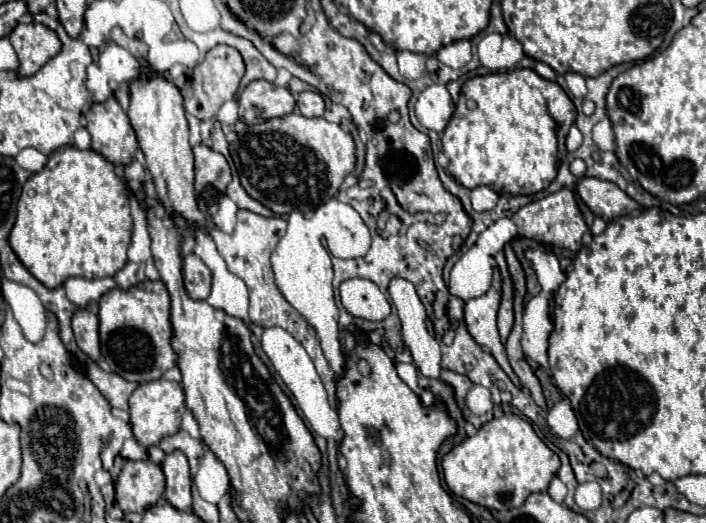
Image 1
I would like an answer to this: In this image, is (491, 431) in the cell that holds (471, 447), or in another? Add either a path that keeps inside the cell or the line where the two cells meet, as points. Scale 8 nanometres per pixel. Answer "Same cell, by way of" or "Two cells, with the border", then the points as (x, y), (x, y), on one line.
Same cell, by way of (481, 435)

